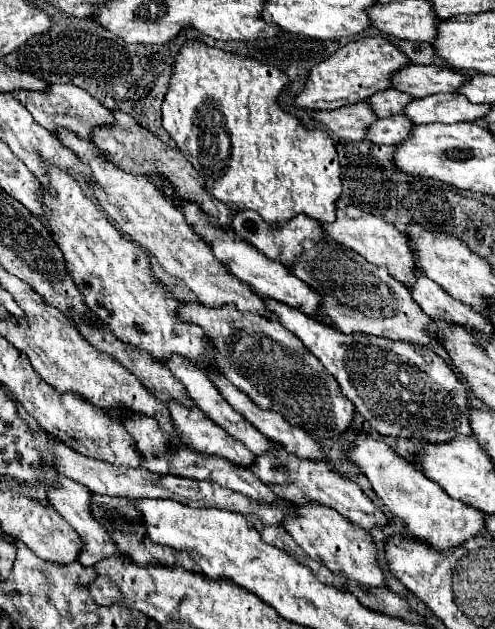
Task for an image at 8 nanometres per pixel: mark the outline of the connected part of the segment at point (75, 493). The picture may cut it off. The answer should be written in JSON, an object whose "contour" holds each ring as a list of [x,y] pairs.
{"contour":[[[56,475],[52,487],[50,487],[48,495],[46,495],[48,505],[54,507],[54,509],[70,523],[70,527],[74,527],[74,531],[76,531],[76,533],[80,535],[80,539],[84,541],[84,549],[80,551],[78,561],[80,561],[82,565],[86,565],[86,567],[90,567],[92,563],[104,559],[106,555],[116,555],[116,553],[120,553],[118,547],[112,543],[110,535],[104,533],[104,527],[102,527],[96,519],[92,519],[92,513],[90,513],[90,497],[92,497],[92,493],[90,493],[86,487],[82,487],[80,483],[70,481],[70,479],[64,477],[64,475]]]}

